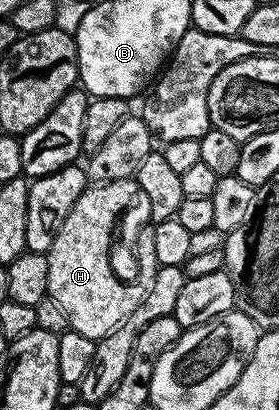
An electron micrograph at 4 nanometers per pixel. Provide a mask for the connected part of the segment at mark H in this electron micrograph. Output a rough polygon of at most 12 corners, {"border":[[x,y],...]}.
{"border":[[133,178],[90,185],[47,255],[69,329],[107,336],[141,302],[109,245]]}

